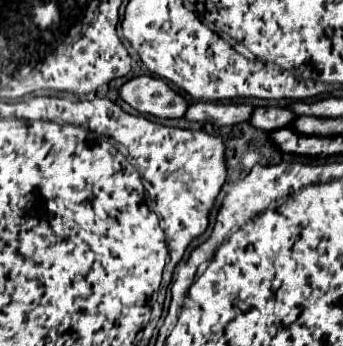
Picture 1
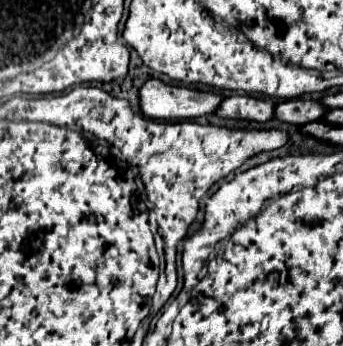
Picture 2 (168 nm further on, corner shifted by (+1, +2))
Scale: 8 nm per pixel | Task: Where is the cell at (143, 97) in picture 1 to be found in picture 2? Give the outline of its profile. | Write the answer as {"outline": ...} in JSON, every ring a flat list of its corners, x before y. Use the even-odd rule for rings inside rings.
{"outline":[[150,79,140,89,142,111,152,119,194,119,216,113,220,99,218,93,166,85,160,79]]}

